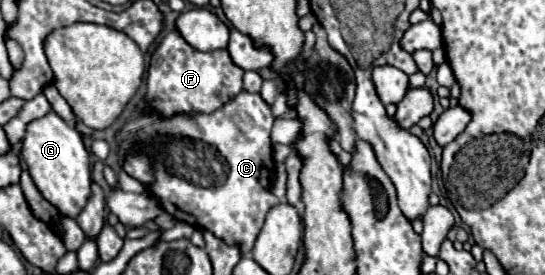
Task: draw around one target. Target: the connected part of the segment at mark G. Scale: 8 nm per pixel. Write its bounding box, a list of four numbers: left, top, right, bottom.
[22,111,90,219]

